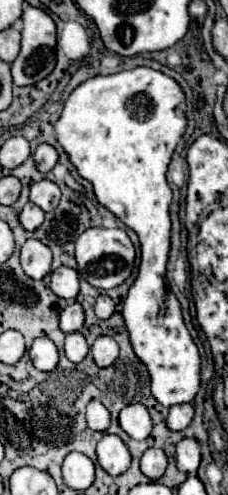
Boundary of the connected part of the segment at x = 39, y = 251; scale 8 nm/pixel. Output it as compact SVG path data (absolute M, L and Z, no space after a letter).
M27 240L21 246L21 266L27 276L41 280L51 272L51 250L41 240Z

